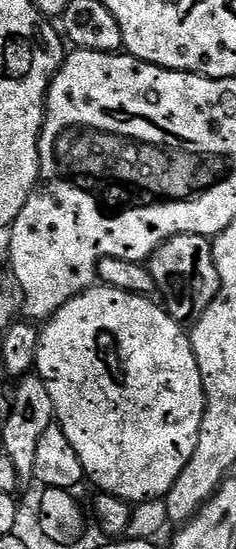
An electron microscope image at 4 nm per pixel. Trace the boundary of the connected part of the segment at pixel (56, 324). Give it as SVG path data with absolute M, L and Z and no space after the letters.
M93 286L87 292L78 294L66 306L58 309L53 316L48 317L40 328L40 341L36 355L35 371L44 381L46 390L50 390L50 402L54 402L56 411L54 420L70 438L70 446L78 454L84 467L84 475L89 481L100 487L101 493L116 496L119 500L126 500L133 505L143 500L158 500L167 497L170 486L178 482L178 474L186 470L186 462L194 454L194 446L198 446L198 434L204 417L204 387L202 374L198 370L198 362L194 358L194 350L189 333L159 303L156 304L148 296L135 296L132 292L123 292L117 288L107 286Z

